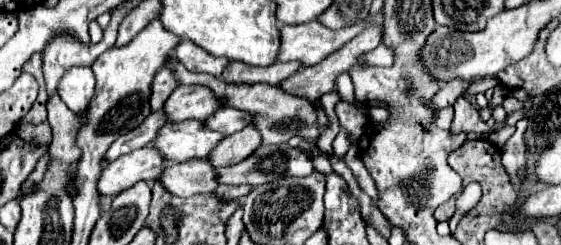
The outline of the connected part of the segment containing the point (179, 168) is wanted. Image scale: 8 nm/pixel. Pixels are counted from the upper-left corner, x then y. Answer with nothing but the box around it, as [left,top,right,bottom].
[160,158,218,198]

